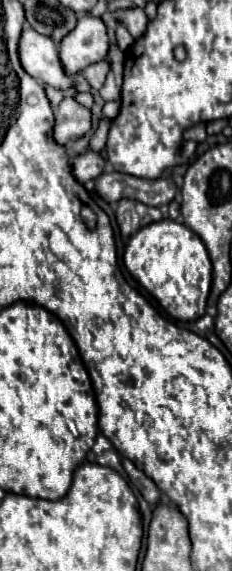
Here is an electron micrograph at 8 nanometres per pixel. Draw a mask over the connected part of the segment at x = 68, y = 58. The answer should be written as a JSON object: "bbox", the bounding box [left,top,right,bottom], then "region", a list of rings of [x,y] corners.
{"bbox":[59,16,109,74],"region":[[[85,16],[61,40],[59,60],[65,74],[77,74],[93,62],[99,62],[109,52],[109,38],[101,18]]]}

